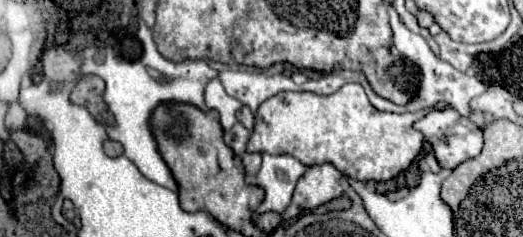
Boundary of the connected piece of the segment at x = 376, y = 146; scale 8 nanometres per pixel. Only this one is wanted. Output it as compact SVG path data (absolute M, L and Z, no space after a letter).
M345 84L331 96L311 92L281 92L261 104L249 138L249 152L289 154L305 166L331 162L353 180L387 182L409 168L423 148L423 134L413 124L431 110L419 114L387 114L375 110L361 84Z

